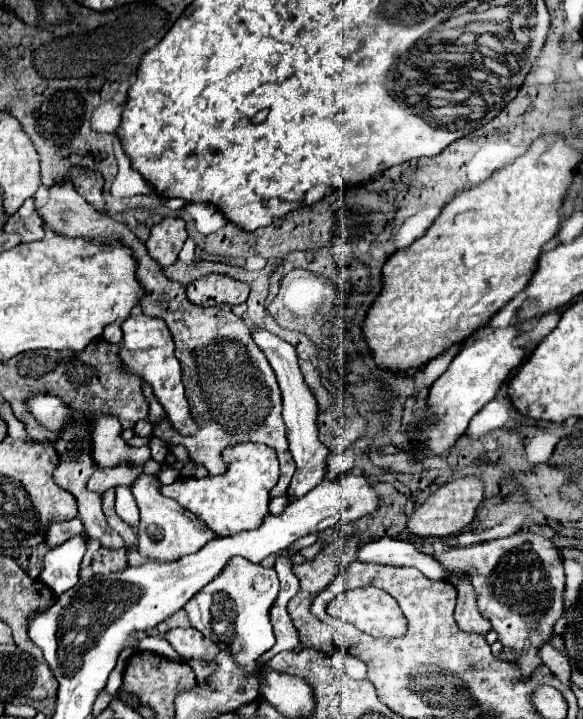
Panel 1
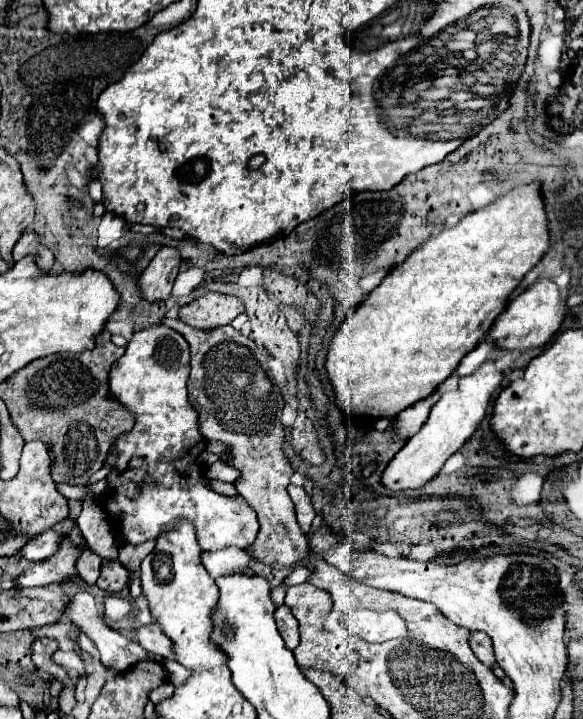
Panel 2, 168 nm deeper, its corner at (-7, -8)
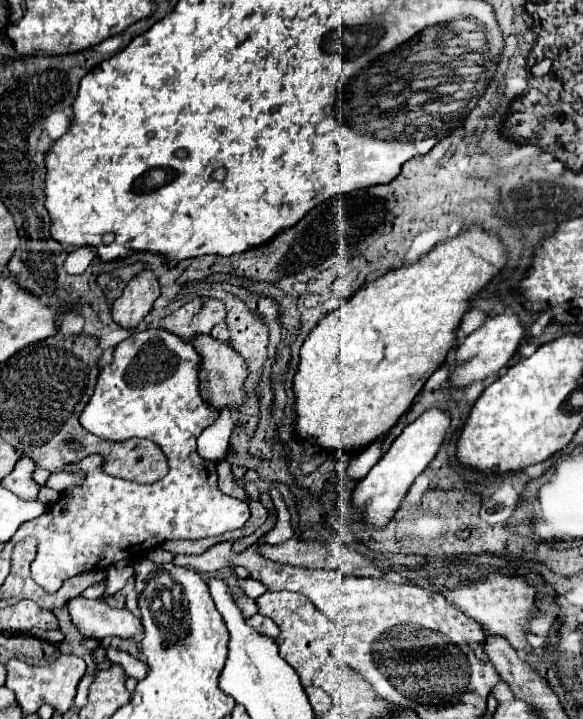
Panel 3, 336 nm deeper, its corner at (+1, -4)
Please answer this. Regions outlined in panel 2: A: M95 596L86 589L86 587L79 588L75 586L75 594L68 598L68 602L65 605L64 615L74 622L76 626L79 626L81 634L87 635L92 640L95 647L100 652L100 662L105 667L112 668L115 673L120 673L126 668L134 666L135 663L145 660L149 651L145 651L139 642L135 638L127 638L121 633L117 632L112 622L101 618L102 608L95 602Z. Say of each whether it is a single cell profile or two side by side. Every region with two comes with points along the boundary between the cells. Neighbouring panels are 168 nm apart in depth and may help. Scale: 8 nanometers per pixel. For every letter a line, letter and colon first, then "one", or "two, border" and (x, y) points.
A: one

